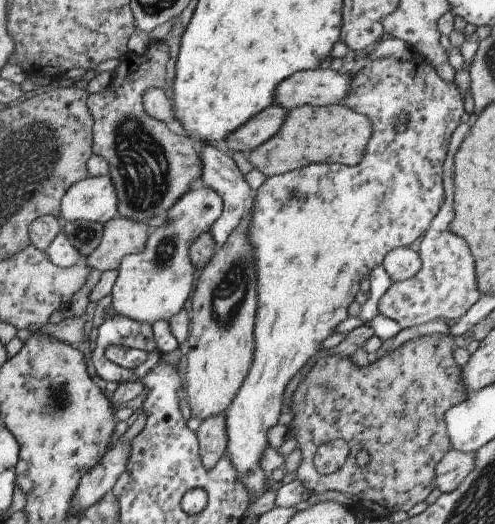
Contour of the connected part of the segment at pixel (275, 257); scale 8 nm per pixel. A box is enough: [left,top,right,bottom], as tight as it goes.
[224,50,465,496]

